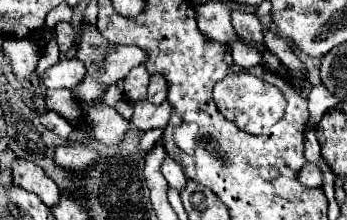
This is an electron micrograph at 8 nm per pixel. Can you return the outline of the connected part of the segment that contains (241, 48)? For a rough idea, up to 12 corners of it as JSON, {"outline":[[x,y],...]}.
{"outline":[[237,43],[231,47],[239,67],[261,63],[261,51],[255,45]]}

